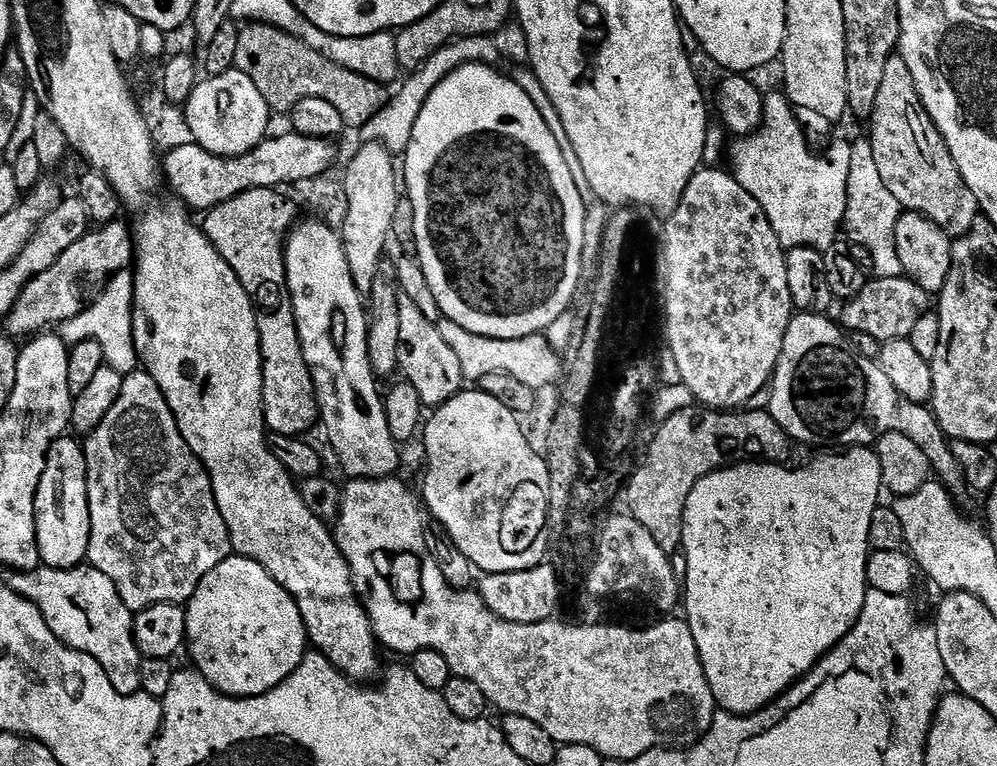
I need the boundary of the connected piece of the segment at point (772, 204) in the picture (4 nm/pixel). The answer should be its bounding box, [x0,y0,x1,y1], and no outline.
[730,91,852,250]

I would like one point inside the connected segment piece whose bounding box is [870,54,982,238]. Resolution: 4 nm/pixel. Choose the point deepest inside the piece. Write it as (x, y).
(912, 156)

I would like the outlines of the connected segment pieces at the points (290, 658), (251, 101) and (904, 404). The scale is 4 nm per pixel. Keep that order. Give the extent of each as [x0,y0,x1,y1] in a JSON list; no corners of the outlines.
[[186,554,308,698],[183,70,270,156],[767,312,969,498]]

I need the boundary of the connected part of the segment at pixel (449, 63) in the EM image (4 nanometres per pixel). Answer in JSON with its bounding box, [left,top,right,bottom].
[358,36,500,154]

